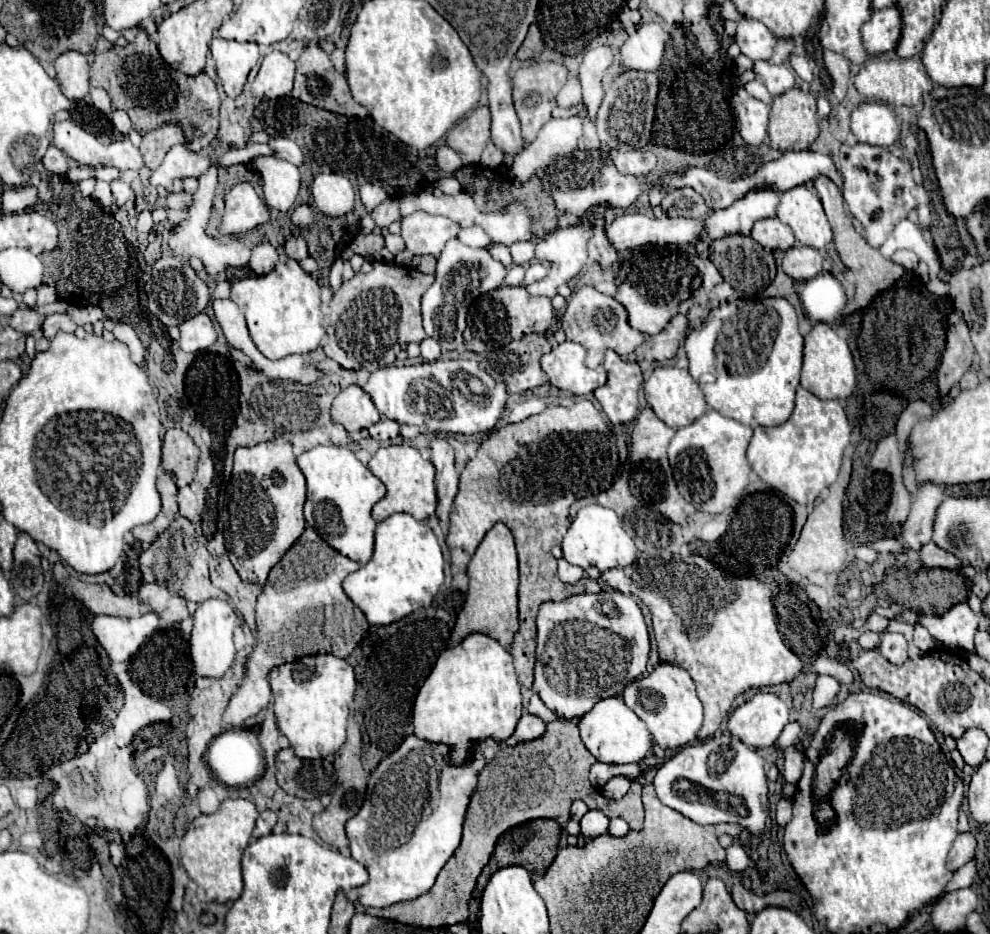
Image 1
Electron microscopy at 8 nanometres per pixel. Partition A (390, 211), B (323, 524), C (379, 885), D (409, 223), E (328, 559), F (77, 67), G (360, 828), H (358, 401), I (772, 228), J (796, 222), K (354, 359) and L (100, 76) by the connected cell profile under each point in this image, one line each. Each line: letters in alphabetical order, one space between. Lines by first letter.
A
B
C G
D
E
F
H
I
J
K
L

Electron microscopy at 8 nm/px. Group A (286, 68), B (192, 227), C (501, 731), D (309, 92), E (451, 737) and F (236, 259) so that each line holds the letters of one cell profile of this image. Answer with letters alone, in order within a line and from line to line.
A
B F
C E
D

